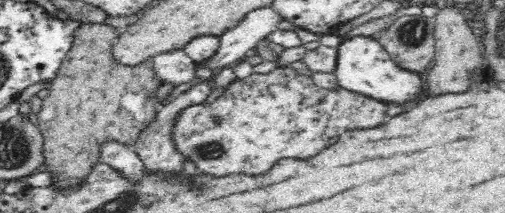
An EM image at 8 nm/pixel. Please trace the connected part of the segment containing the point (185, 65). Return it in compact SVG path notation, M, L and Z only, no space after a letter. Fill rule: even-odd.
M183 50L170 51L170 53L160 53L154 55L153 70L156 77L166 85L173 85L175 88L182 83L195 83L197 63L192 61Z

